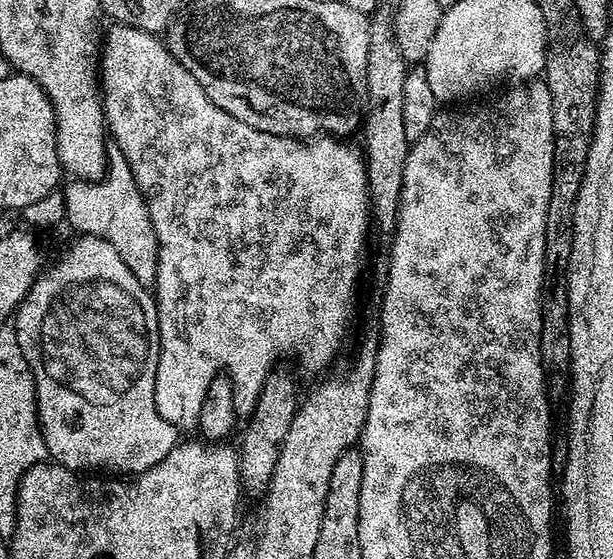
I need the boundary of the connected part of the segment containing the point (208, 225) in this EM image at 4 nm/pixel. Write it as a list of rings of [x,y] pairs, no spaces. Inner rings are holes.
[[[115,23],[111,28],[106,28],[105,34],[101,39],[101,58],[99,61],[99,70],[101,72],[101,98],[103,101],[103,118],[109,128],[110,134],[113,136],[113,142],[120,147],[125,155],[125,160],[129,163],[129,169],[132,170],[133,177],[141,189],[141,193],[147,202],[149,209],[149,217],[153,221],[153,233],[157,237],[157,273],[153,284],[153,294],[155,297],[155,308],[157,309],[157,317],[159,318],[159,350],[162,358],[157,365],[157,377],[155,378],[155,404],[157,405],[157,413],[161,413],[161,417],[165,417],[165,421],[169,421],[176,429],[183,427],[194,428],[199,422],[199,414],[201,413],[201,405],[207,396],[209,385],[217,376],[222,373],[231,381],[233,389],[233,405],[236,412],[240,416],[250,416],[251,411],[257,405],[257,397],[261,393],[261,389],[267,380],[267,374],[276,370],[278,359],[296,359],[301,366],[307,371],[323,371],[326,372],[331,362],[338,357],[343,351],[343,346],[347,343],[347,334],[351,331],[351,322],[355,319],[355,298],[359,295],[359,278],[363,275],[363,254],[367,251],[367,226],[372,226],[371,217],[371,199],[367,195],[367,160],[364,159],[362,150],[358,146],[355,147],[351,141],[340,141],[335,137],[312,137],[305,139],[290,139],[287,135],[274,135],[273,133],[265,133],[261,129],[253,129],[253,125],[245,125],[245,121],[237,121],[237,117],[233,117],[229,113],[225,113],[225,109],[221,109],[217,105],[213,105],[213,101],[205,93],[205,89],[201,89],[201,85],[197,81],[197,77],[193,77],[193,73],[189,73],[189,69],[185,69],[185,65],[181,65],[167,48],[166,42],[159,35],[150,35],[147,31],[142,31],[136,27],[130,27],[124,23]]]

